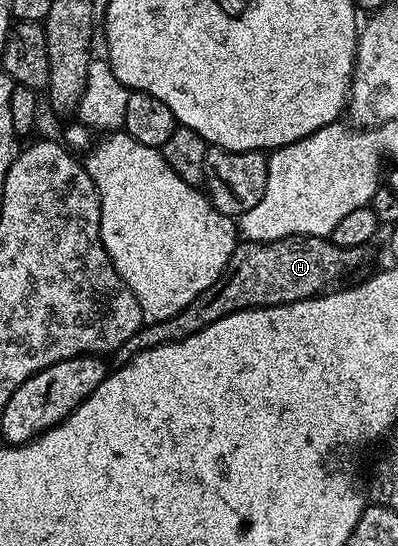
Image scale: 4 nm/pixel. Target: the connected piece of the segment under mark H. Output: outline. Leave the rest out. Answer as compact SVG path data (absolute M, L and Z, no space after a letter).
M287 237L281 241L244 241L237 244L219 279L210 283L194 303L182 307L178 315L147 322L133 337L126 339L126 343L115 351L115 364L122 366L147 349L190 339L190 335L198 335L198 331L210 327L210 323L218 323L218 319L231 313L243 309L264 309L267 305L292 305L323 294L329 287L340 283L335 281L362 268L368 261L368 251L365 246L343 249L326 237Z

